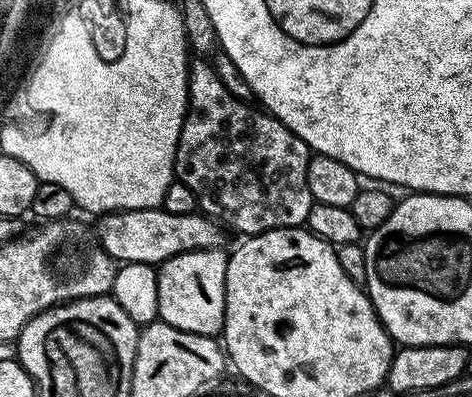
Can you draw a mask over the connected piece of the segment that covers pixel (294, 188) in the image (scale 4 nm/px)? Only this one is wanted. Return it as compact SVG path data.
M198 56L190 59L187 67L187 115L183 121L177 152L175 153L175 176L178 181L185 184L185 188L189 188L189 192L193 192L196 207L202 213L209 218L215 219L216 222L226 227L228 231L236 230L237 233L243 234L239 236L264 234L266 230L276 230L286 226L303 226L309 216L313 201L309 192L309 180L307 179L307 169L309 168L312 151L305 144L305 140L301 140L289 127L278 122L272 114L266 113L259 108L254 110L253 107L254 105L237 100L227 91L225 84L221 84L221 80L216 76L214 65L210 61Z

